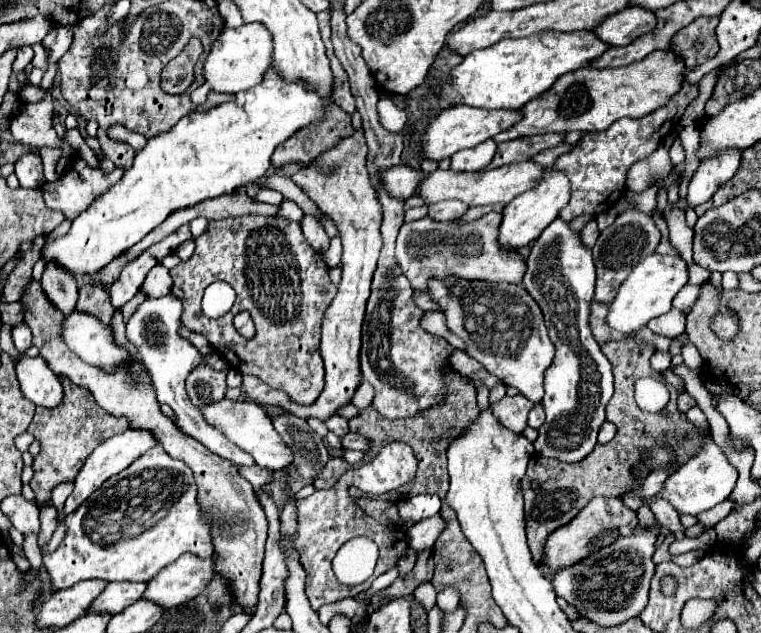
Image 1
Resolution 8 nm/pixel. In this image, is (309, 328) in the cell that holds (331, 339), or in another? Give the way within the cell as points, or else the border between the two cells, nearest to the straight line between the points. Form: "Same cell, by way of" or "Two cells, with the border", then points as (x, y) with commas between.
Two cells, with the border (320, 393), (324, 390), (325, 385), (325, 367), (319, 350), (321, 324), (326, 309), (337, 295), (338, 286)

